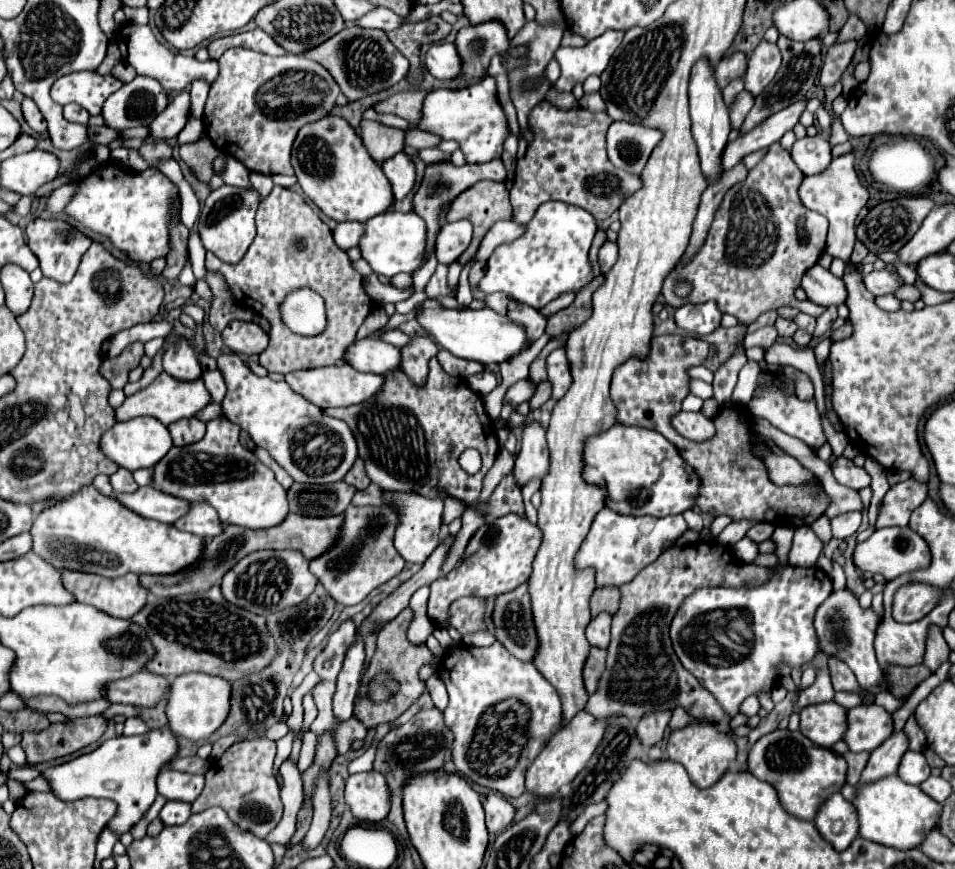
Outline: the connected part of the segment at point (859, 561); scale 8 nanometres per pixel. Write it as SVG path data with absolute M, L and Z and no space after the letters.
M910 527L876 529L866 541L856 545L852 561L860 571L872 575L880 573L890 581L902 573L916 571L916 567L928 567L928 545L924 545L924 539L920 539L920 535L916 535Z

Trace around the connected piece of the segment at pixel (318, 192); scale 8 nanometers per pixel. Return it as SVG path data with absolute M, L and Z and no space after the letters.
M328 113L300 127L292 145L292 167L302 191L334 221L366 223L394 203L382 167L368 155L360 135L340 115Z

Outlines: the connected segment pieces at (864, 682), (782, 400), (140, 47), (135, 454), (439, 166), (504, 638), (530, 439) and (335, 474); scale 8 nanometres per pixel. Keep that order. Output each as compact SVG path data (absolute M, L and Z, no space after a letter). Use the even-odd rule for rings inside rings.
M848 589L834 591L818 607L816 617L814 617L814 627L816 627L820 651L840 657L852 669L858 683L864 689L868 689L870 693L880 693L882 687L886 687L884 675L880 671L880 665L878 665L876 653L874 653L874 637L876 637L878 623L880 623L880 615L872 607L862 609L858 603L858 597Z
M760 373L758 385L764 385L765 391L758 397L752 398L747 405L752 417L768 419L774 427L778 427L780 431L784 431L790 437L804 441L814 451L818 451L826 443L826 435L822 431L822 417L816 407L816 399L800 401L796 395L788 395L781 387L778 375L772 375L772 373Z
M126 23L118 29L116 35L116 43L122 51L122 57L136 69L138 75L144 77L154 77L156 81L162 83L162 87L170 93L170 91L184 91L190 87L190 83L198 77L206 79L208 83L212 83L212 79L216 79L216 71L218 71L218 63L216 61L206 61L200 63L196 57L192 55L182 55L182 53L172 53L170 49L166 49L164 45L160 45L154 37L154 33L150 31L148 25L136 25L136 23Z
M136 417L136 419L116 423L114 427L110 427L100 439L100 449L118 467L124 467L128 471L136 471L136 469L154 467L172 449L172 437L170 437L168 429L158 419Z
M492 159L484 165L462 165L462 167L456 167L452 161L440 161L440 163L432 163L426 167L424 171L424 177L422 177L422 183L418 187L418 191L414 193L414 199L412 199L412 211L422 217L426 221L426 229L428 229L428 235L426 235L426 257L422 261L422 265L428 261L428 257L432 255L434 251L434 239L440 231L440 213L442 213L442 207L452 203L460 193L464 193L466 189L470 189L474 183L478 183L480 179L494 179L494 181L504 181L506 179L506 169L504 169L504 163L502 159Z
M526 583L520 585L516 591L496 597L492 611L496 639L508 653L522 661L532 661L538 647L530 611L532 609Z
M528 421L522 431L520 451L516 455L514 475L520 485L526 485L532 477L542 479L548 471L548 447L546 429L538 421Z
M222 353L216 361L228 389L220 403L224 417L248 431L252 441L266 449L296 483L334 483L346 475L358 457L354 435L346 423L328 417L316 405L296 395L284 381L254 375L236 353ZM314 431L326 433L326 441L320 447L308 447Z

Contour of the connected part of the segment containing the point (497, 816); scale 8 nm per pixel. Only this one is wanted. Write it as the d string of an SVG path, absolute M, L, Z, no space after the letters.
M490 791L484 801L484 811L486 811L486 827L488 831L494 831L494 833L500 833L502 829L506 829L512 819L514 819L514 807L506 801L506 797Z

